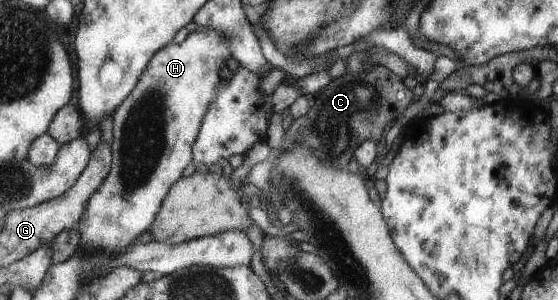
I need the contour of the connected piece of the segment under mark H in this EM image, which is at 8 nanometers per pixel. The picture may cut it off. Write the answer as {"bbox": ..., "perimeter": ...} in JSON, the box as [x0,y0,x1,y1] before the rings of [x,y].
{"bbox":[76,27,230,257],"perimeter":[[[199,27],[189,32],[181,43],[167,43],[152,55],[136,86],[111,115],[111,169],[76,226],[82,237],[79,250],[85,253],[105,252],[115,257],[129,244],[135,245],[137,235],[148,229],[156,217],[157,209],[160,209],[161,201],[164,201],[169,189],[182,176],[181,171],[191,161],[191,143],[196,141],[204,113],[216,98],[216,87],[221,81],[219,71],[230,57],[228,40],[220,32],[213,28]]]}

